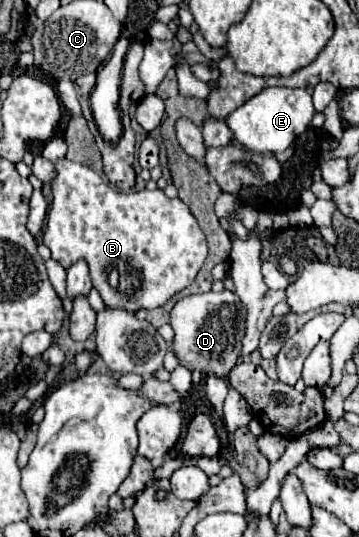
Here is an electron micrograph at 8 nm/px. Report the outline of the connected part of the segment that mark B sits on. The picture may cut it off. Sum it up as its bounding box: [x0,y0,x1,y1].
[44,159,208,313]

